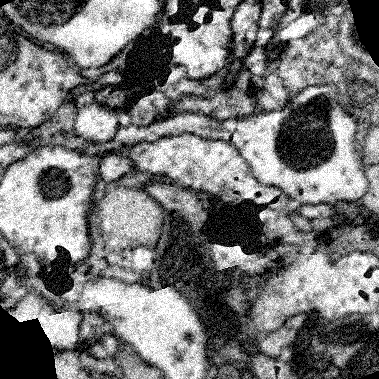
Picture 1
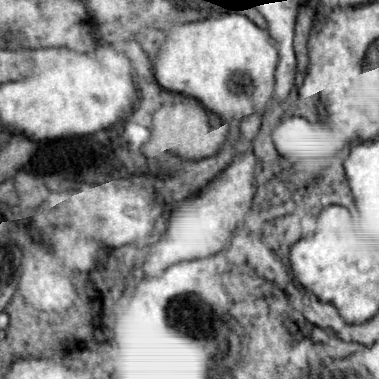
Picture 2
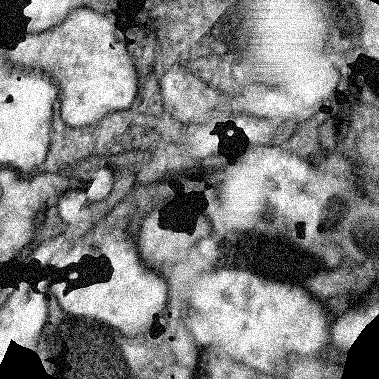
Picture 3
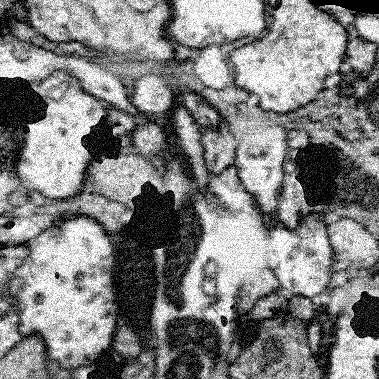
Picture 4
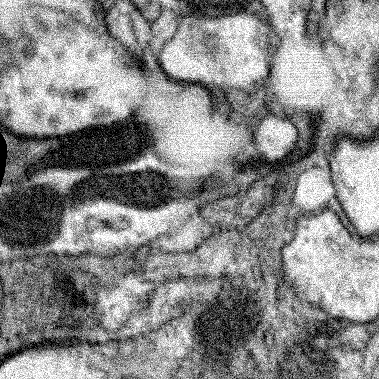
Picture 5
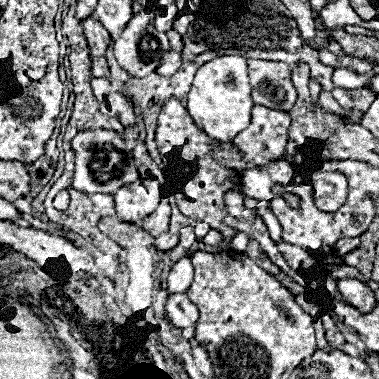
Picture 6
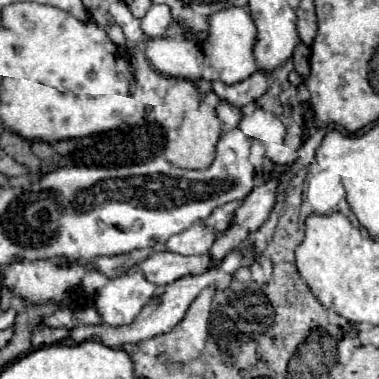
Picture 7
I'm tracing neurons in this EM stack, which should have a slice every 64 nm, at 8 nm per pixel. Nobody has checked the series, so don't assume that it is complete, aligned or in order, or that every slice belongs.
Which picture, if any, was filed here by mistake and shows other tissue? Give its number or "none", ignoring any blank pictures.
6

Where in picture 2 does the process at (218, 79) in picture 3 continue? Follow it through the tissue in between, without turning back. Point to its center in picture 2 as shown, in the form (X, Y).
(243, 285)

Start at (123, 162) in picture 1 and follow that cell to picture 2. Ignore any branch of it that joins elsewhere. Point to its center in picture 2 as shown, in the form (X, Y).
(251, 122)

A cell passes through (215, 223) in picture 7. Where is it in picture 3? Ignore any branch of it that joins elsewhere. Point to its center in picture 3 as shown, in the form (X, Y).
(147, 130)

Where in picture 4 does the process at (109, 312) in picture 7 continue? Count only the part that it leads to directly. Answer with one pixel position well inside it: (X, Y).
(303, 259)

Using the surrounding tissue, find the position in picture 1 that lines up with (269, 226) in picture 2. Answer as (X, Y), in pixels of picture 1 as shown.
(187, 111)

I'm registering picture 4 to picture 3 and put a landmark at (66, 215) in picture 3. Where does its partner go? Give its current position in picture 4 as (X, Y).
(143, 83)

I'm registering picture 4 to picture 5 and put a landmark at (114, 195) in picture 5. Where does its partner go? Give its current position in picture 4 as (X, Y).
(183, 265)

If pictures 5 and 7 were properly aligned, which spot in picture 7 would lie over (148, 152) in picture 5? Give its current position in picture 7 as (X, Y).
(159, 155)

